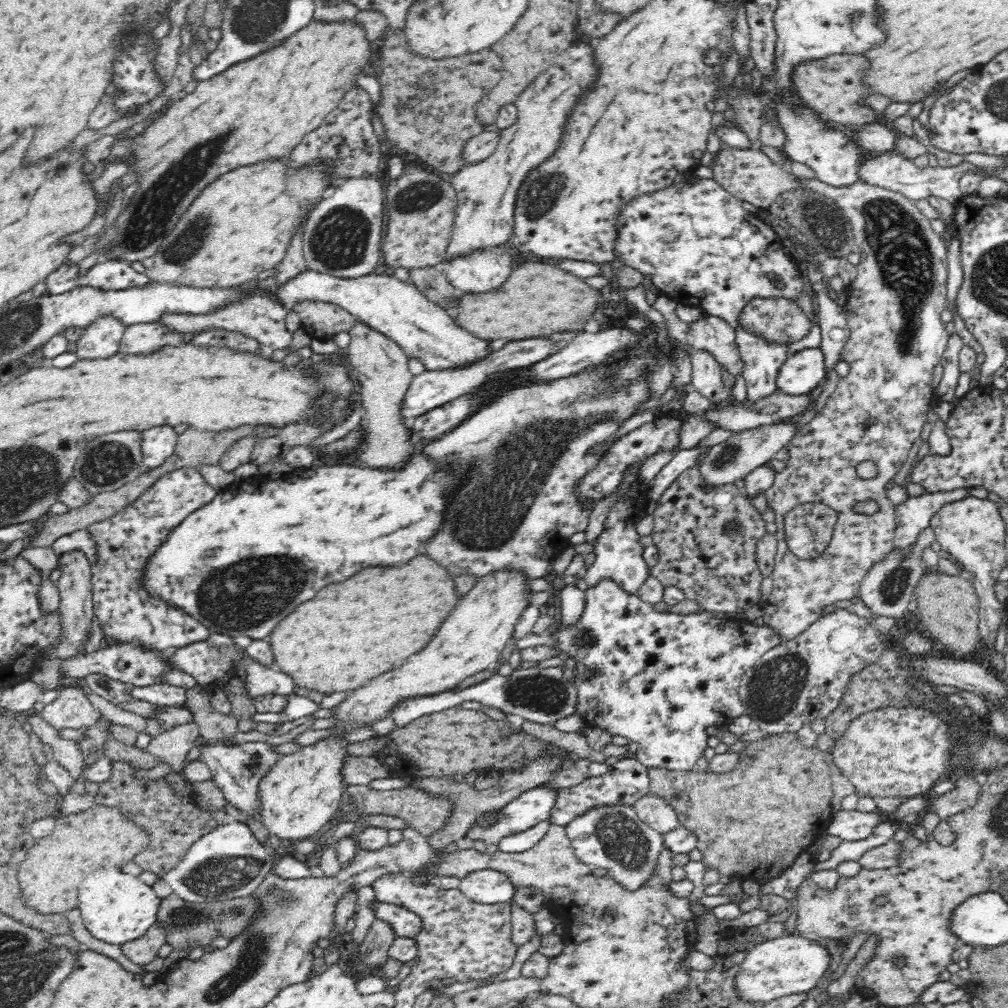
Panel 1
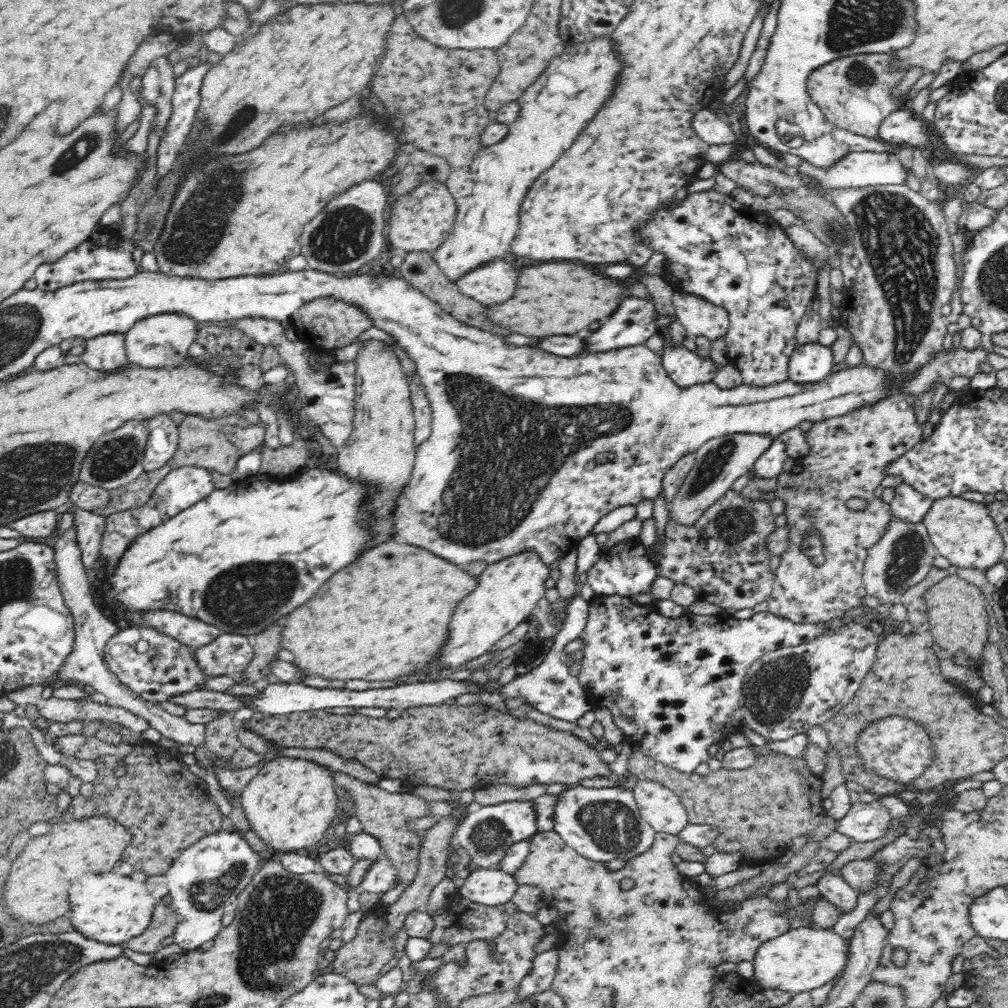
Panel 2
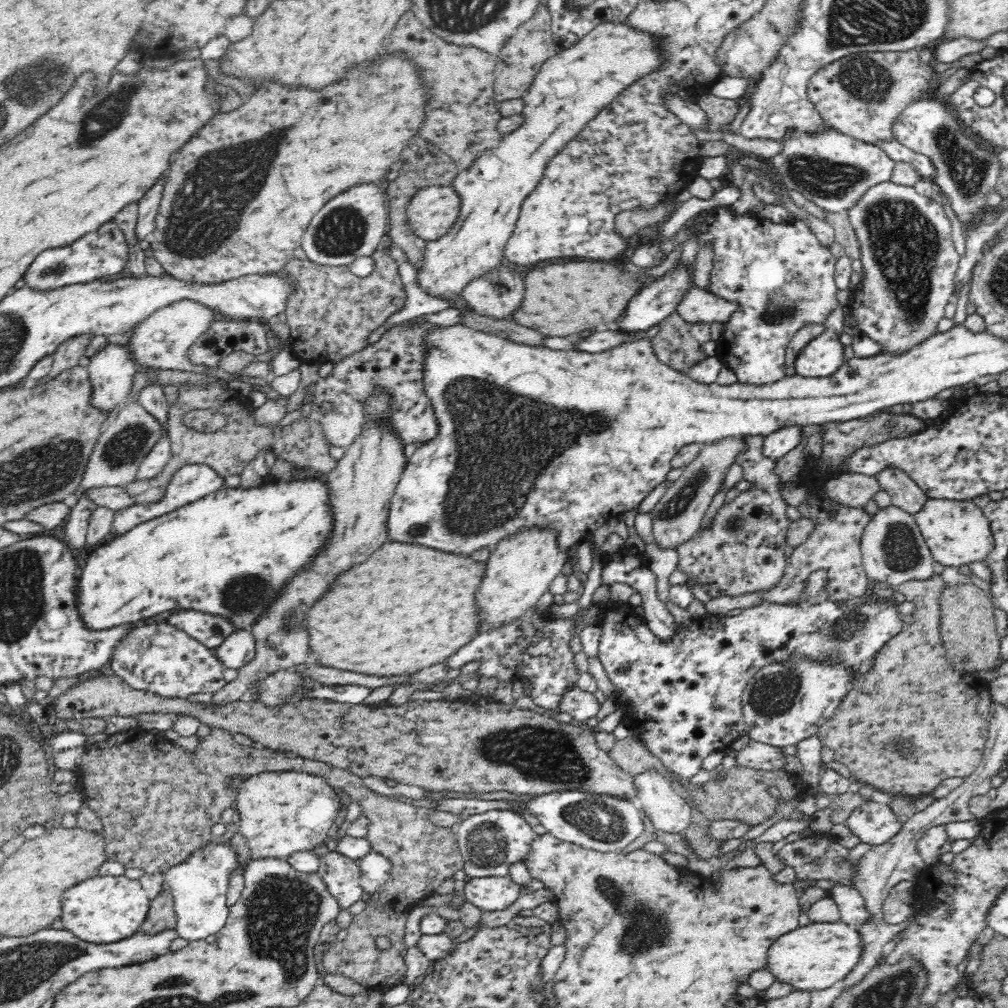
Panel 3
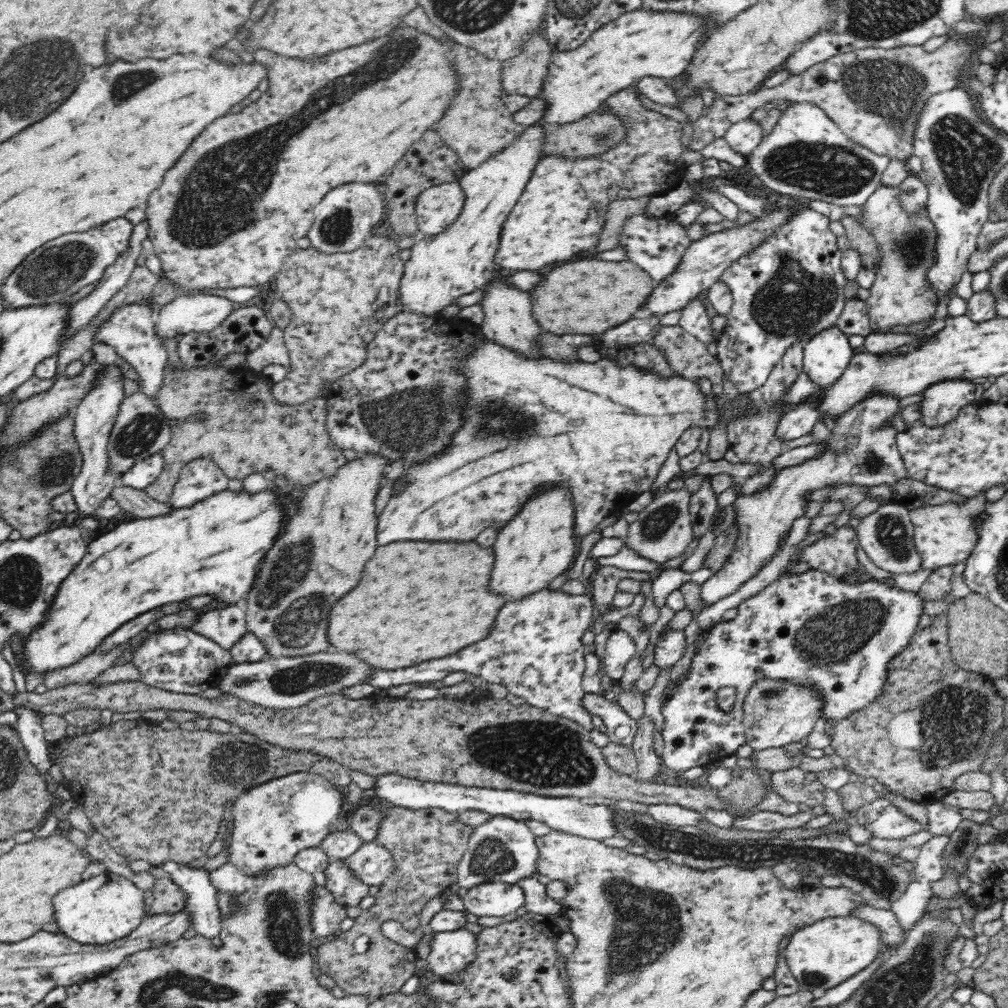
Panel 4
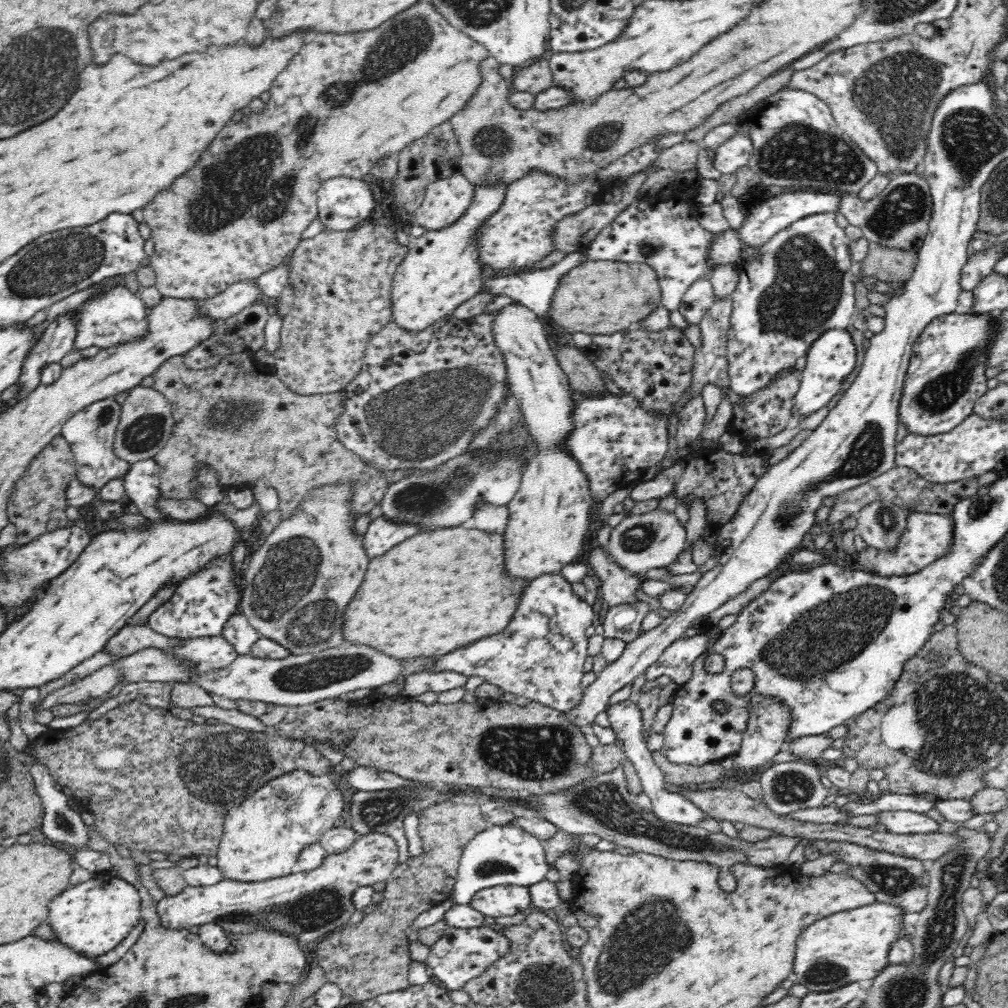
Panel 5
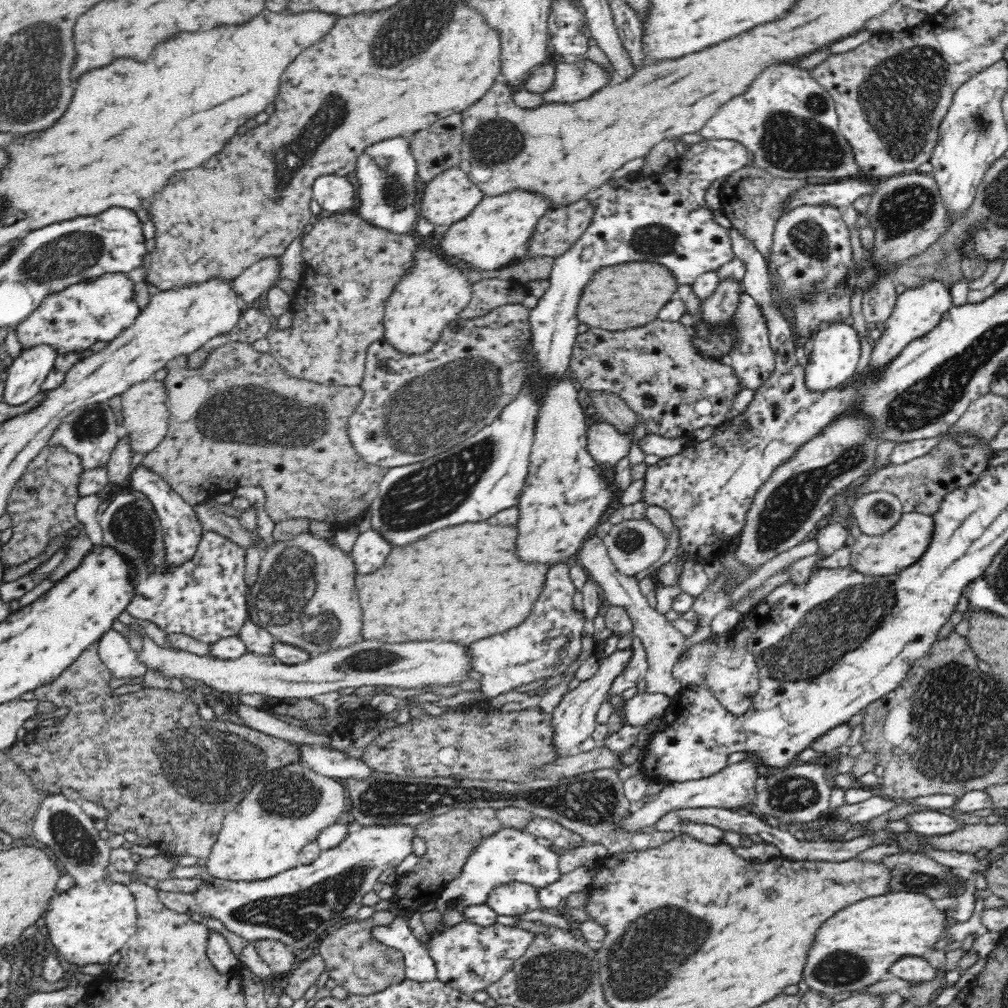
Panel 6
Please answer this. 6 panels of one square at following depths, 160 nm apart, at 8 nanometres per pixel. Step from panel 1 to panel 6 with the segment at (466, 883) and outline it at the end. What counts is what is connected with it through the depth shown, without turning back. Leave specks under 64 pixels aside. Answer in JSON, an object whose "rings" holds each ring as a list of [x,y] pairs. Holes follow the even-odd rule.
{"rings":[[[511,882],[492,890],[484,903],[494,909],[497,915],[513,917],[541,907],[537,892],[535,886]]]}

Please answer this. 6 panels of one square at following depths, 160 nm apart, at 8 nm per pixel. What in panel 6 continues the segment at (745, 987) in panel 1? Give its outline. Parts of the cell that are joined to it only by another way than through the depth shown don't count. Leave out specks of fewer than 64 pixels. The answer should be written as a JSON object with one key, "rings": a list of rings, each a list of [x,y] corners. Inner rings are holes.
{"rings":[[[893,892],[881,894],[855,902],[840,909],[832,918],[822,922],[816,938],[810,942],[806,962],[802,968],[802,979],[809,990],[828,995],[862,990],[880,980],[891,966],[902,956],[924,956],[934,942],[944,934],[946,913],[938,909],[939,902],[916,892]]]}

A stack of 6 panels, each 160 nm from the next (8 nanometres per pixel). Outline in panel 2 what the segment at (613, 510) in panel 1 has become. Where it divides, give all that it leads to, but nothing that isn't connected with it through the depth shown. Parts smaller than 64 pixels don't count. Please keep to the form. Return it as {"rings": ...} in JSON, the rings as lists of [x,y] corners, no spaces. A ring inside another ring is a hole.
{"rings":[[[637,537],[624,539],[601,554],[601,558],[587,571],[588,585],[596,595],[618,594],[631,597],[639,593],[648,593],[651,585],[659,576],[650,550],[644,547]]]}

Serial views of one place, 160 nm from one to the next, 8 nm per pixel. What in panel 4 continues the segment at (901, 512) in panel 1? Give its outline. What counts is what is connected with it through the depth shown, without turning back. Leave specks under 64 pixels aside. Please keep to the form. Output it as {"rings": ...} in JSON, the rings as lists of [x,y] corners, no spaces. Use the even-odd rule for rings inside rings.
{"rings":[[[870,395],[839,419],[829,423],[833,436],[822,443],[823,450],[814,459],[780,469],[765,491],[737,497],[730,507],[736,510],[733,518],[739,524],[736,552],[728,560],[728,565],[724,565],[720,572],[713,574],[701,586],[701,597],[707,606],[736,592],[777,554],[780,536],[790,530],[796,518],[804,516],[806,492],[830,484],[866,484],[870,487],[888,485],[895,489],[898,481],[908,478],[904,461],[894,442],[897,432],[886,421],[898,412],[898,402],[894,397]]]}

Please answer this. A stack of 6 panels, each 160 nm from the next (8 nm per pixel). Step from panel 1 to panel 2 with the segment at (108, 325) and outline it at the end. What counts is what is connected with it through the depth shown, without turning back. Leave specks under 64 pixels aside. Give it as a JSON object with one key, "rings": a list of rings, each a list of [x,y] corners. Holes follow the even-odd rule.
{"rings":[[[121,333],[109,334],[86,339],[84,351],[80,355],[81,362],[94,370],[116,370],[129,362],[125,351],[125,337]]]}

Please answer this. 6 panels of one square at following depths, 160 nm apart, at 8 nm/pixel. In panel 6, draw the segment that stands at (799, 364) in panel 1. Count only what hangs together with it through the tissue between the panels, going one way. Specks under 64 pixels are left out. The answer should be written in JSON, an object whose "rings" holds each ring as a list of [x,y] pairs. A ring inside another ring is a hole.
{"rings":[[[832,323],[827,328],[820,328],[812,340],[812,352],[809,354],[807,365],[804,367],[804,382],[806,389],[823,393],[825,390],[835,389],[848,380],[860,356],[860,340],[856,330],[845,323]]]}

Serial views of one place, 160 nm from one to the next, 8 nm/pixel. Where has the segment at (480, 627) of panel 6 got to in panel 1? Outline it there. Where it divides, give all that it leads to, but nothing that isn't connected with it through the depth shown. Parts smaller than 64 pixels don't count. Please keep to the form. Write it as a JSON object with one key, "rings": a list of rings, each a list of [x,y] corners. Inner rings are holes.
{"rings":[[[424,554],[400,568],[366,568],[346,582],[322,588],[312,600],[300,604],[272,629],[268,645],[274,655],[274,668],[288,674],[296,686],[324,696],[365,686],[368,680],[402,666],[408,656],[416,654],[430,642],[461,598],[456,596],[454,588],[450,574]]]}

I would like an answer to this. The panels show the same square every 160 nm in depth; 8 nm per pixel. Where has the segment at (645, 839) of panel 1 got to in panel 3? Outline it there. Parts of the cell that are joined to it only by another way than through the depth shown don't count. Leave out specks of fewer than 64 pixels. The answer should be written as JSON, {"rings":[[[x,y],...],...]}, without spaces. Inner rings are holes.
{"rings":[[[585,790],[554,791],[527,802],[527,810],[538,817],[547,833],[561,841],[603,853],[620,853],[645,832],[643,812],[632,798]]]}

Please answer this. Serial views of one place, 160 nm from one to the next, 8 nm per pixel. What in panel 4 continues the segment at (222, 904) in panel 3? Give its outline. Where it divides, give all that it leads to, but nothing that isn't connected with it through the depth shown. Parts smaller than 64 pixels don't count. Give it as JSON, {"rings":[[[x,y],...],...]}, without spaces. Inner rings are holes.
{"rings":[[[174,861],[165,862],[162,868],[186,894],[183,910],[188,911],[192,930],[206,937],[208,941],[218,936],[222,916],[218,890],[211,882],[210,871]]]}

